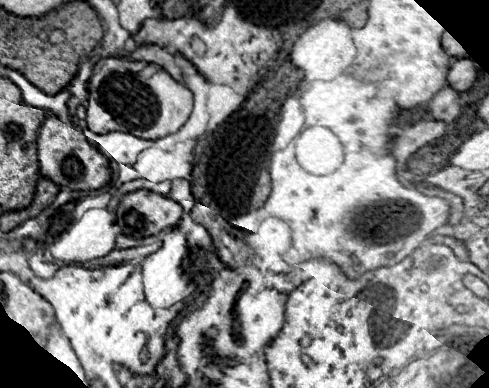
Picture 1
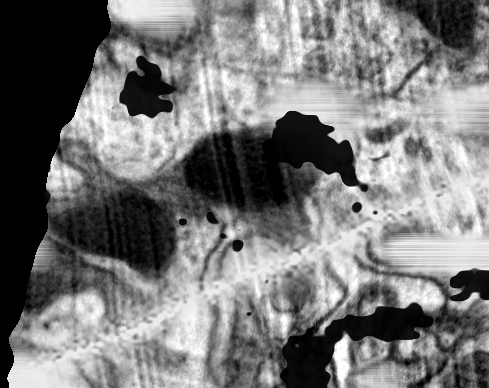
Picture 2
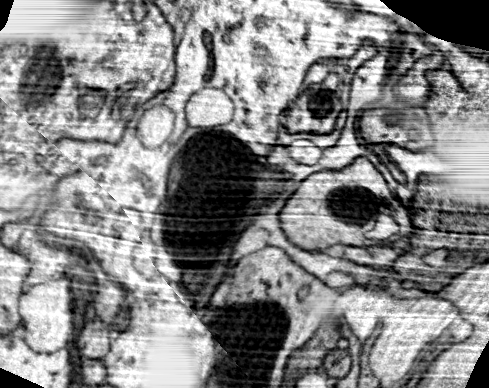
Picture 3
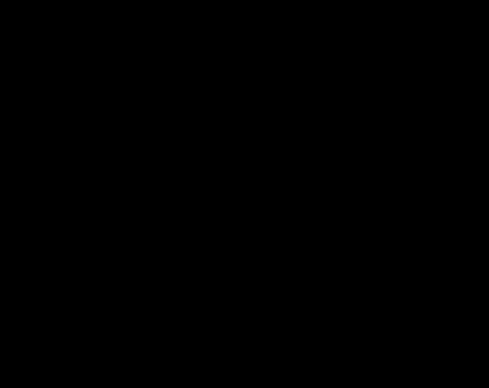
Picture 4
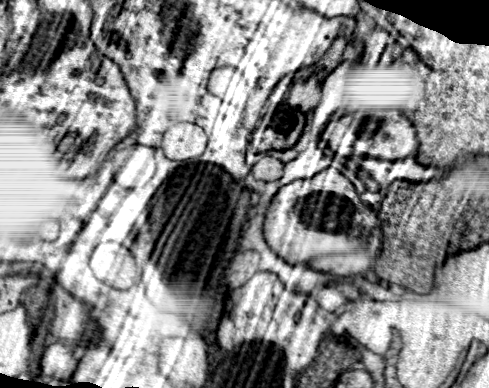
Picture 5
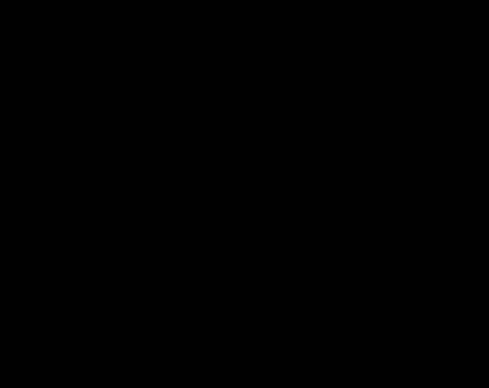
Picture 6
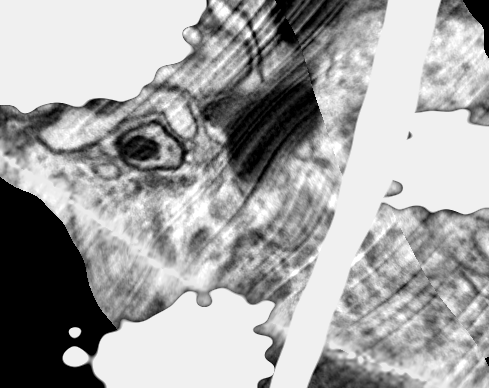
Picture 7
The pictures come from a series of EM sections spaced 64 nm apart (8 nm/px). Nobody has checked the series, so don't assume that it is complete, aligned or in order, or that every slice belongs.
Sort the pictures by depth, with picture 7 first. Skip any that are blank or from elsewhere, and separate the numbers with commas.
7, 2, 3, 5, 1

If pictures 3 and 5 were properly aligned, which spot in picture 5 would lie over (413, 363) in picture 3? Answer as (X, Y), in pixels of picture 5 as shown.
(454, 373)

